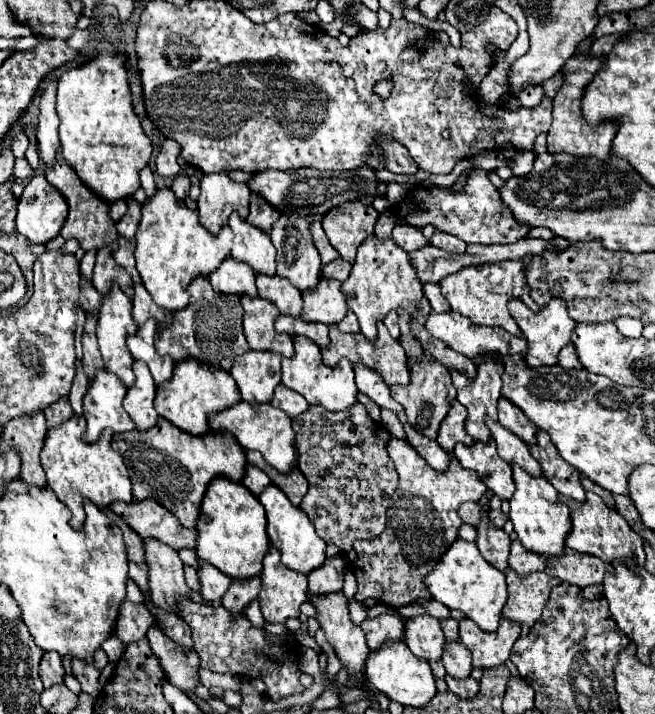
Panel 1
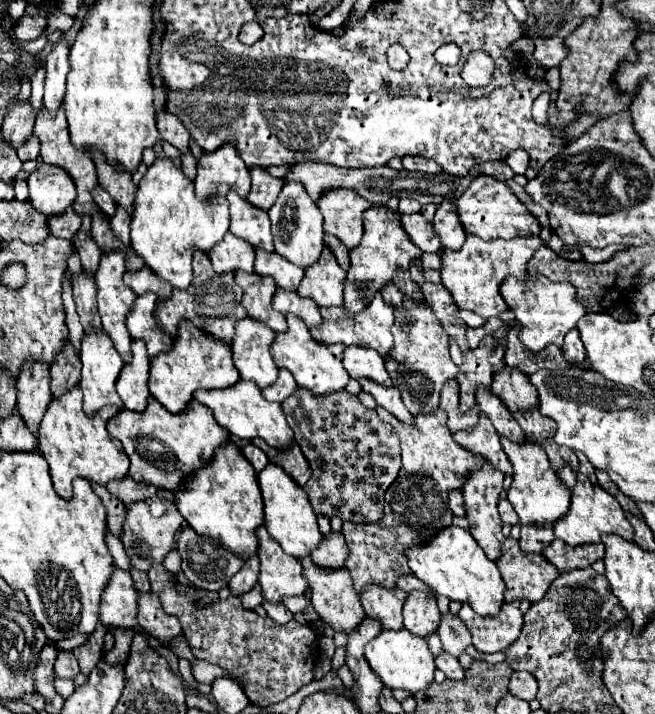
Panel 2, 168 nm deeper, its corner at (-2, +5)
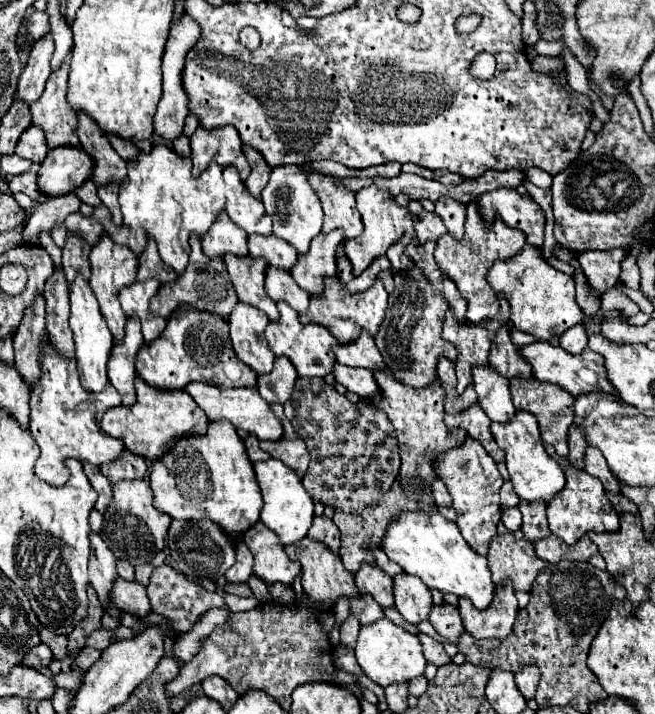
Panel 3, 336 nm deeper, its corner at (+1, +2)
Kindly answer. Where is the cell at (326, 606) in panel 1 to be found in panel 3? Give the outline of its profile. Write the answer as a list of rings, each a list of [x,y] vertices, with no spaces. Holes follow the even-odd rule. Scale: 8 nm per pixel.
[[[305,536],[301,542],[285,546],[285,552],[303,566],[303,590],[313,600],[317,600],[317,602],[337,602],[339,596],[351,598],[353,594],[359,594],[353,574],[343,566],[341,558],[335,552],[331,552],[329,546],[325,546],[323,542],[317,542],[317,540],[311,540],[311,538]]]

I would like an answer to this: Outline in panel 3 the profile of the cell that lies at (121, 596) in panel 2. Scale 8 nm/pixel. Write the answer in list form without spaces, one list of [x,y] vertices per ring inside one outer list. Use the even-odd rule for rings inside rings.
[[[91,532],[89,540],[91,540],[89,582],[97,590],[101,604],[109,604],[109,586],[113,584],[113,578],[117,578],[117,568],[115,568],[117,560],[97,532]]]

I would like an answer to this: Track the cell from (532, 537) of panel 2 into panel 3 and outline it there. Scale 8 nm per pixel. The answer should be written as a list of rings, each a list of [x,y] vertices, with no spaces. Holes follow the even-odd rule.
[[[521,500],[519,502],[519,510],[523,514],[521,530],[523,530],[525,538],[531,540],[531,542],[537,542],[537,540],[547,538],[551,534],[549,532],[549,524],[547,524],[545,508],[547,508],[545,500],[533,500],[533,502]]]

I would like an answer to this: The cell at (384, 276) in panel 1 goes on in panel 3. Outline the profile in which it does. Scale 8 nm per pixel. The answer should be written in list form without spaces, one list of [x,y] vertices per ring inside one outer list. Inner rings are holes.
[[[375,184],[371,186],[365,186],[357,192],[357,210],[361,212],[363,216],[363,224],[365,224],[365,230],[361,232],[359,238],[351,238],[351,240],[345,240],[345,254],[347,258],[351,260],[353,264],[353,274],[359,276],[377,256],[385,254],[387,248],[391,244],[395,244],[405,232],[413,234],[413,222],[415,222],[415,214],[411,214],[407,208],[399,206],[395,202],[395,198],[389,194],[389,192],[383,192],[381,188],[377,188]]]

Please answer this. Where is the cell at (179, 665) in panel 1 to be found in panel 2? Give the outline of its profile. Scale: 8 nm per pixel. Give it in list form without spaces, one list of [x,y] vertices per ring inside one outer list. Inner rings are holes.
[[[154,593],[138,597],[138,623],[162,647],[168,647],[176,637],[182,635],[180,621],[160,607]]]

